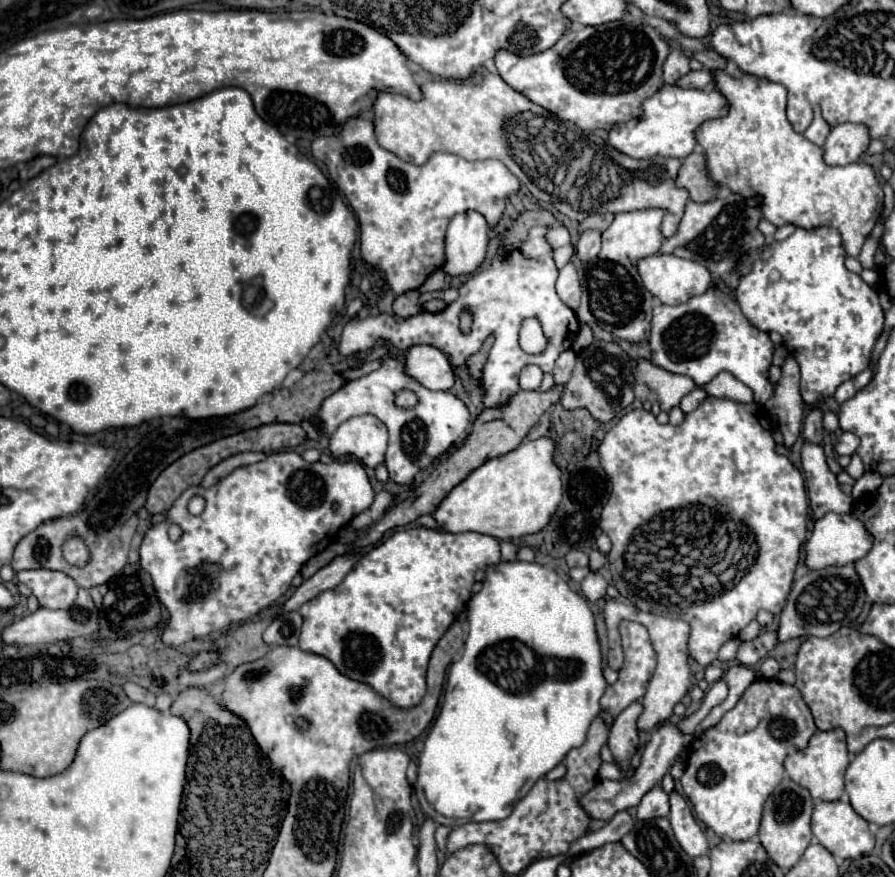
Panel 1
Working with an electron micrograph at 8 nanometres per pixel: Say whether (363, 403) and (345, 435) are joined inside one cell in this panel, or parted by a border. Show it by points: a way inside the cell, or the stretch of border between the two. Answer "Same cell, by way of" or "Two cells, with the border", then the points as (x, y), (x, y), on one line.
Two cells, with the border (329, 437), (337, 430), (341, 423), (344, 423), (351, 417), (368, 414), (374, 415), (388, 429), (388, 447), (384, 463)

